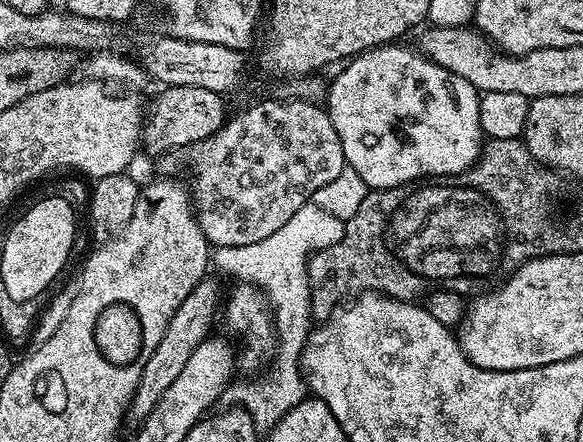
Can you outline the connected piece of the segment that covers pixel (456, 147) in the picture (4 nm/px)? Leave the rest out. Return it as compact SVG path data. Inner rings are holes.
M379 45L369 50L361 51L359 55L347 60L339 68L341 71L337 73L336 80L333 83L329 82L326 87L326 100L328 99L326 110L334 129L338 133L338 141L342 145L344 162L350 168L350 171L353 171L365 183L366 186L364 187L368 189L386 190L391 187L412 185L420 181L415 179L420 179L423 175L440 175L436 177L460 175L479 159L482 150L482 132L480 130L480 118L478 117L480 95L477 89L473 87L470 81L464 80L460 76L452 75L423 54L412 55L410 48L394 46L396 45Z

